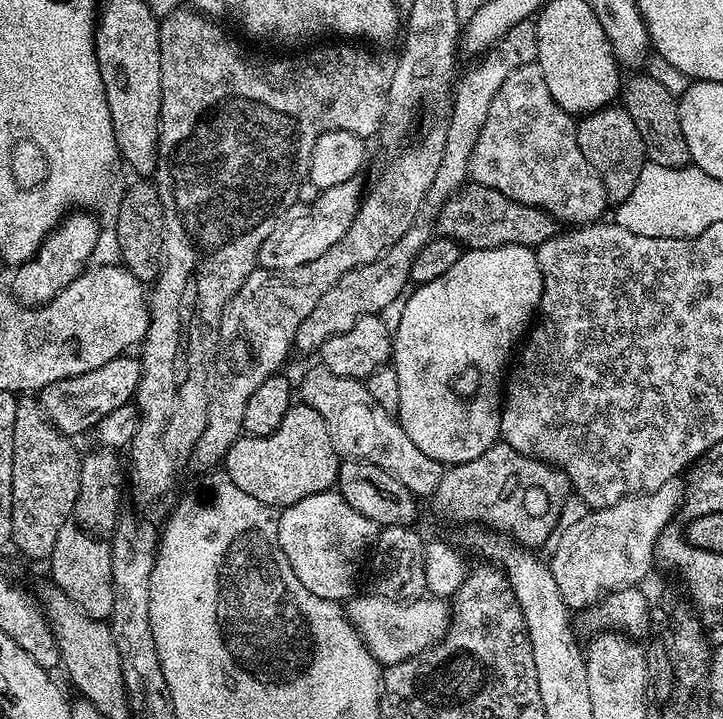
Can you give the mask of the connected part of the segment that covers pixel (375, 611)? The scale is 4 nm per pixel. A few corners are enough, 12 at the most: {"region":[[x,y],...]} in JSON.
{"region":[[357,594],[348,621],[381,666],[435,648],[443,599]]}

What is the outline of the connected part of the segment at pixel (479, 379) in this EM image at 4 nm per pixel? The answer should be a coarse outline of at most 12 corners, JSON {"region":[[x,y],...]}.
{"region":[[461,251],[407,293],[398,422],[440,464],[500,440],[535,251]]}

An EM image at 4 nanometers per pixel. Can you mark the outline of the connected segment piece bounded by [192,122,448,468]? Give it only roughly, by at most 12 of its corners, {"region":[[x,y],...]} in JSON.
{"region":[[447,123],[390,157],[350,230],[257,267],[222,314],[194,464],[223,461],[250,394],[350,270],[421,219]]}

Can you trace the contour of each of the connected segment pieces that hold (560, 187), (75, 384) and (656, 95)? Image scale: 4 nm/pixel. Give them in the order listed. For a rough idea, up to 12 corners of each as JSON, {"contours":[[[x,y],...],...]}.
{"contours":[[[537,63],[498,86],[468,174],[564,226],[610,208]],[[139,359],[50,382],[38,399],[63,436],[133,403]],[[647,74],[622,84],[622,107],[658,166],[689,163],[677,93]]]}

